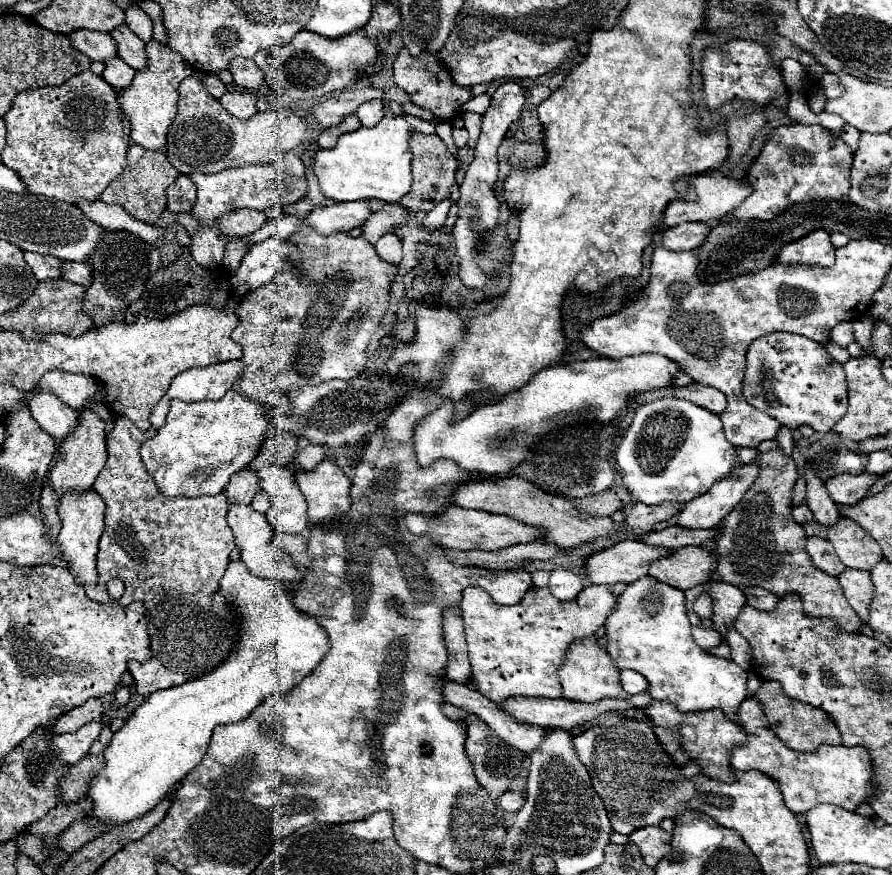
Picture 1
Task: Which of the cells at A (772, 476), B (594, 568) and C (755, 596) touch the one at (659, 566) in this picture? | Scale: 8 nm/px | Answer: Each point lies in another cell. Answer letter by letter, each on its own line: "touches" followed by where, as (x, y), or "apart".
A: touches (716, 561)
B: touches (657, 560)
C: apart

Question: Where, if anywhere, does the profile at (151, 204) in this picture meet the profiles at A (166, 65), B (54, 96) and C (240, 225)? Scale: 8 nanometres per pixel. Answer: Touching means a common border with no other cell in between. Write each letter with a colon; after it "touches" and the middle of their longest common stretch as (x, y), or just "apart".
A: touches (147, 148)
B: touches (119, 174)
C: apart

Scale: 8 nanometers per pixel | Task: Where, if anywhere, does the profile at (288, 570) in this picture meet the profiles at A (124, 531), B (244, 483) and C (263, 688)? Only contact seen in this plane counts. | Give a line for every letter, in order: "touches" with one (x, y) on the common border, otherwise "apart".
A: touches (230, 527)
B: touches (240, 503)
C: touches (256, 574)

